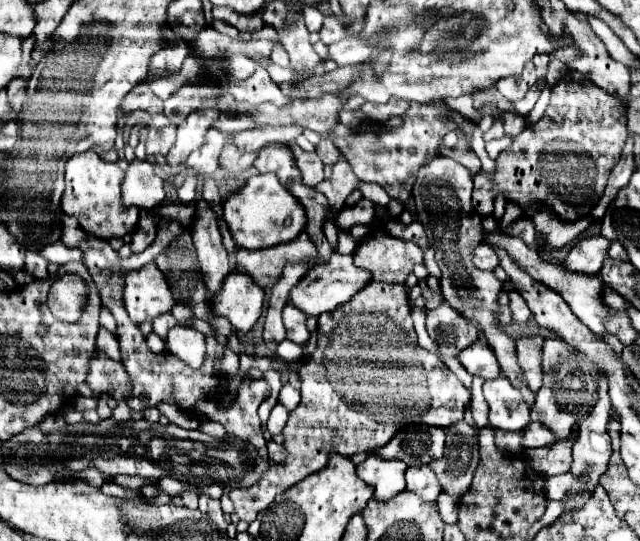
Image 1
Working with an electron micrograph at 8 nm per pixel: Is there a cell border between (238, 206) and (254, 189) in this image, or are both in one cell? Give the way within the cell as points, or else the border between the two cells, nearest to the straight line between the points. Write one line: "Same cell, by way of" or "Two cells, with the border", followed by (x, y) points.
Same cell, by way of (248, 200)

